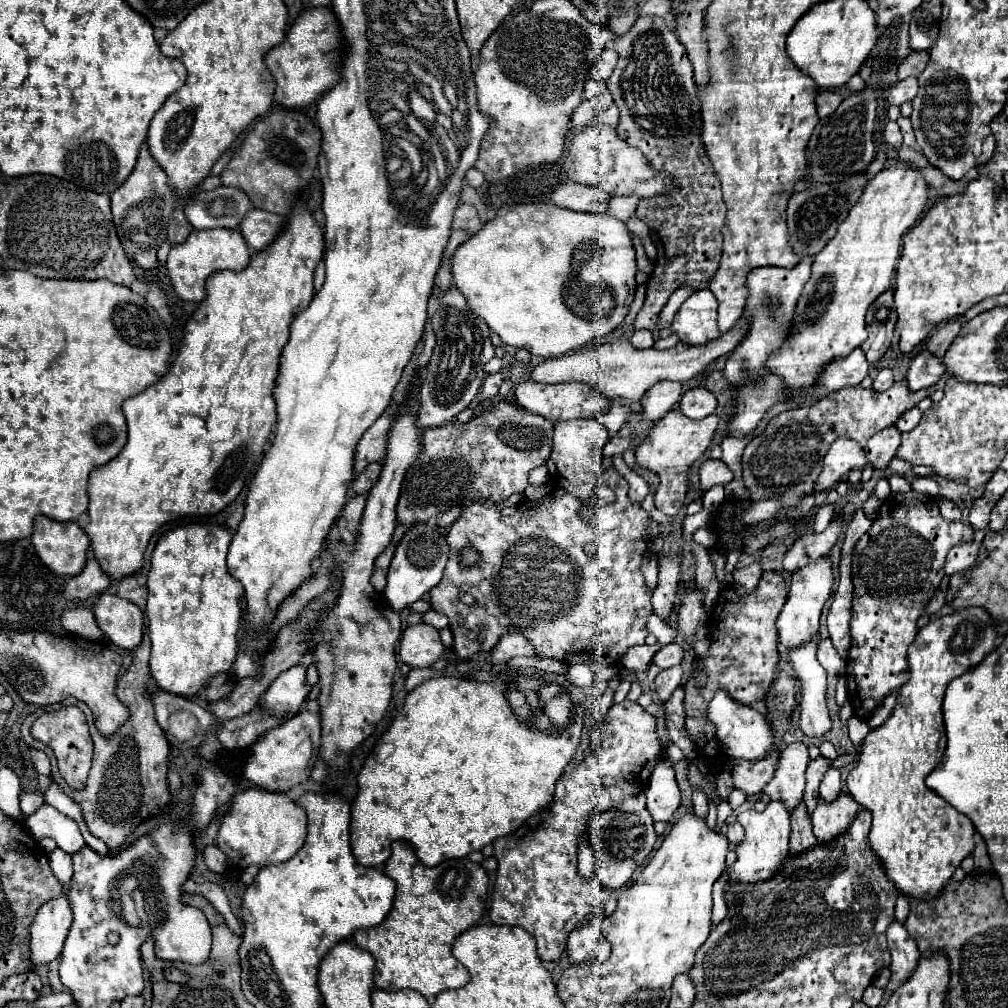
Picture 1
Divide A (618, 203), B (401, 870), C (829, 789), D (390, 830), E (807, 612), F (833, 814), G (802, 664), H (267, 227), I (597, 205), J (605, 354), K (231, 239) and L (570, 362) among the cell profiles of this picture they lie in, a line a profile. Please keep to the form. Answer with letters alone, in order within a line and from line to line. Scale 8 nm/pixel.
A
B
C
D
E
F
G
H
I
J L
K

